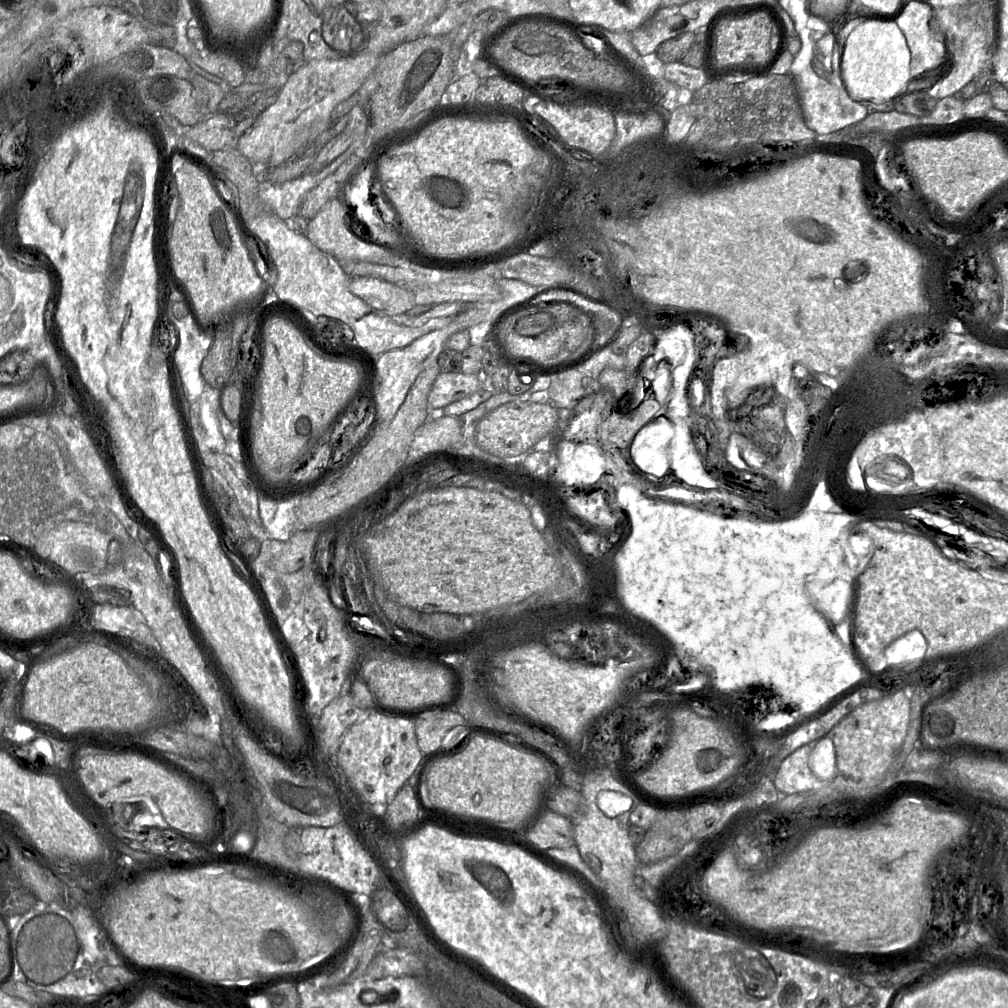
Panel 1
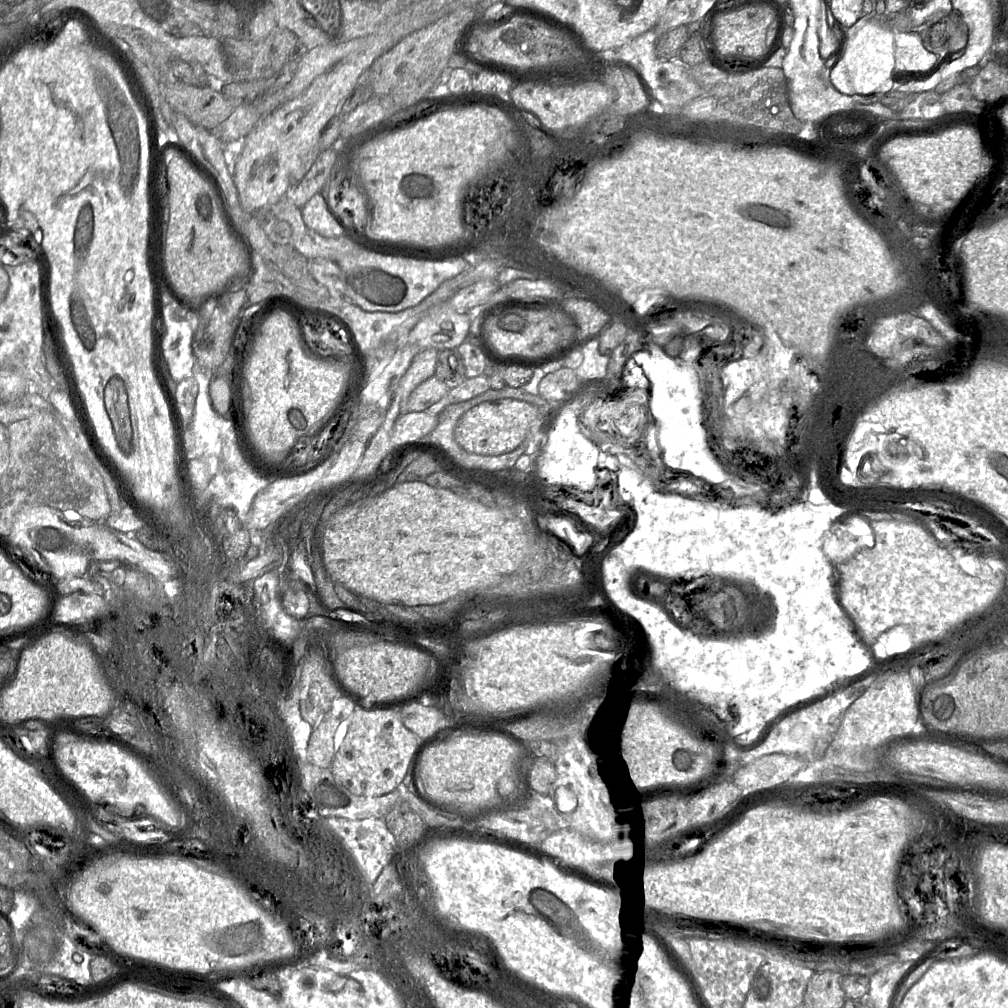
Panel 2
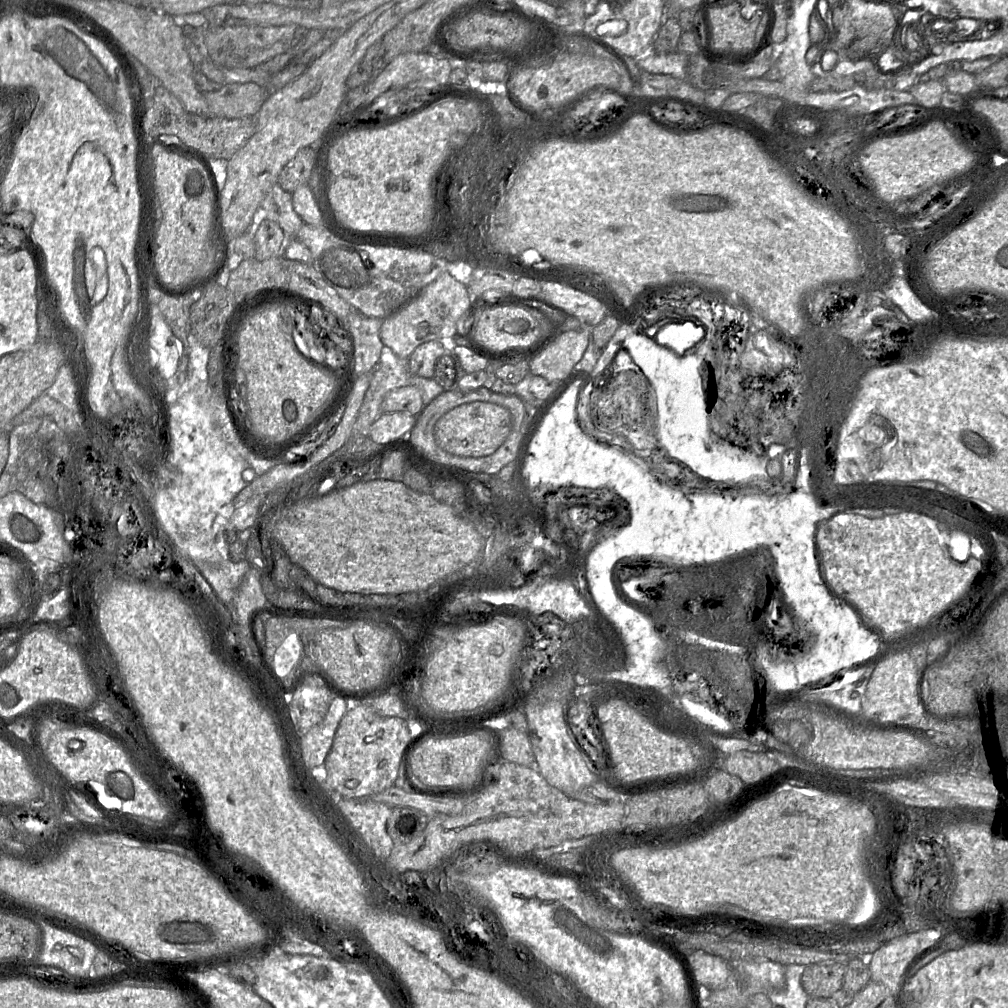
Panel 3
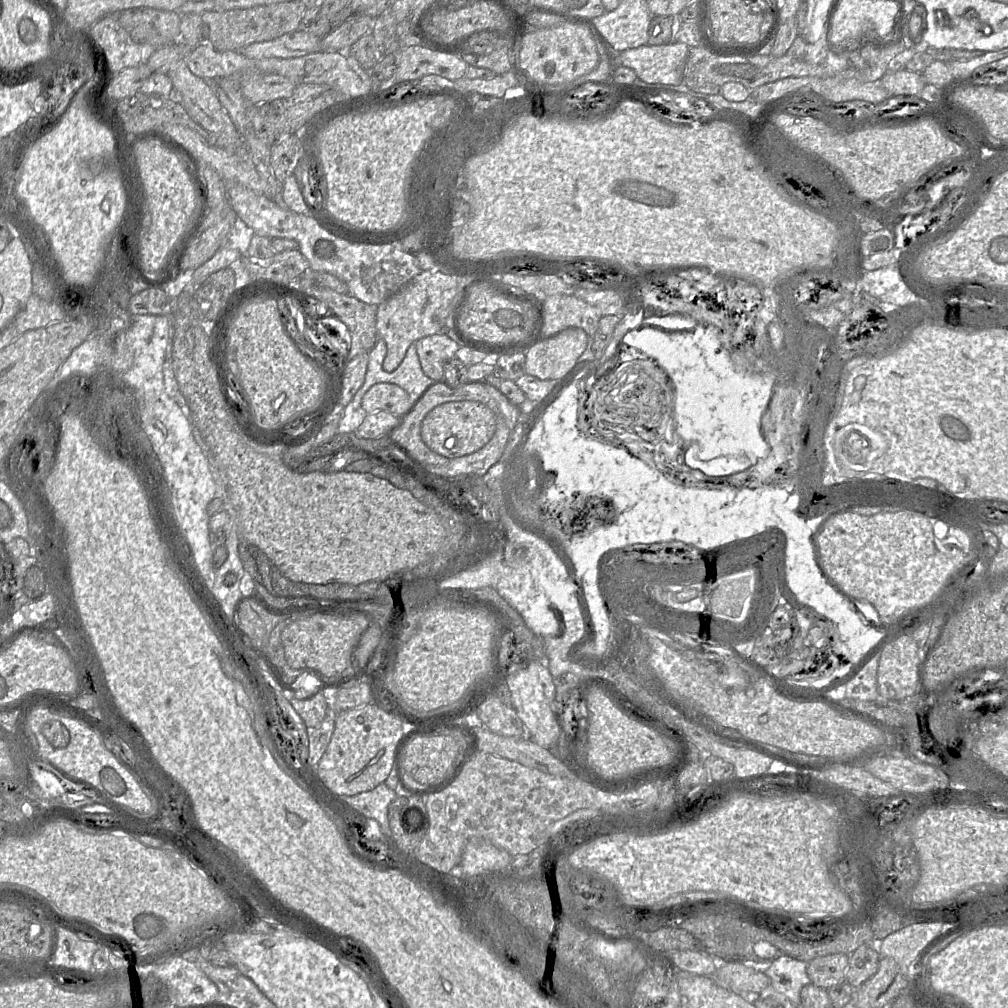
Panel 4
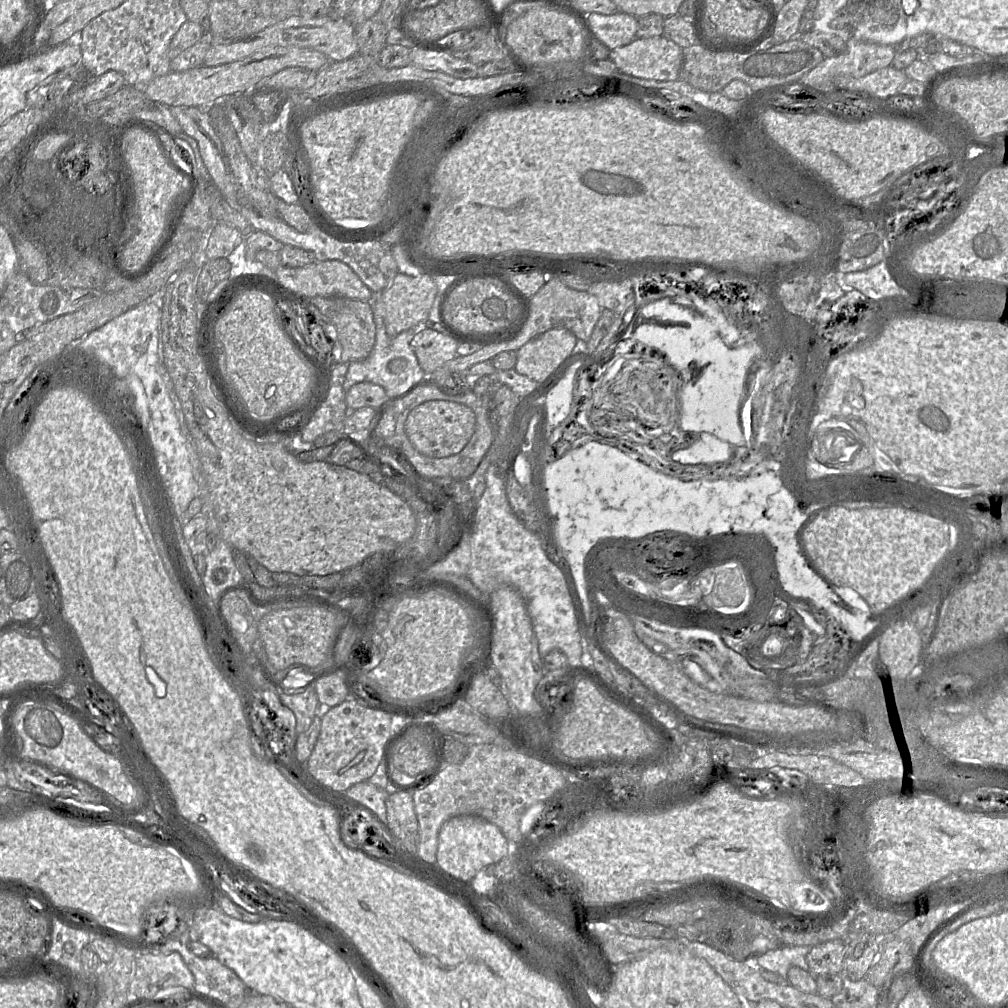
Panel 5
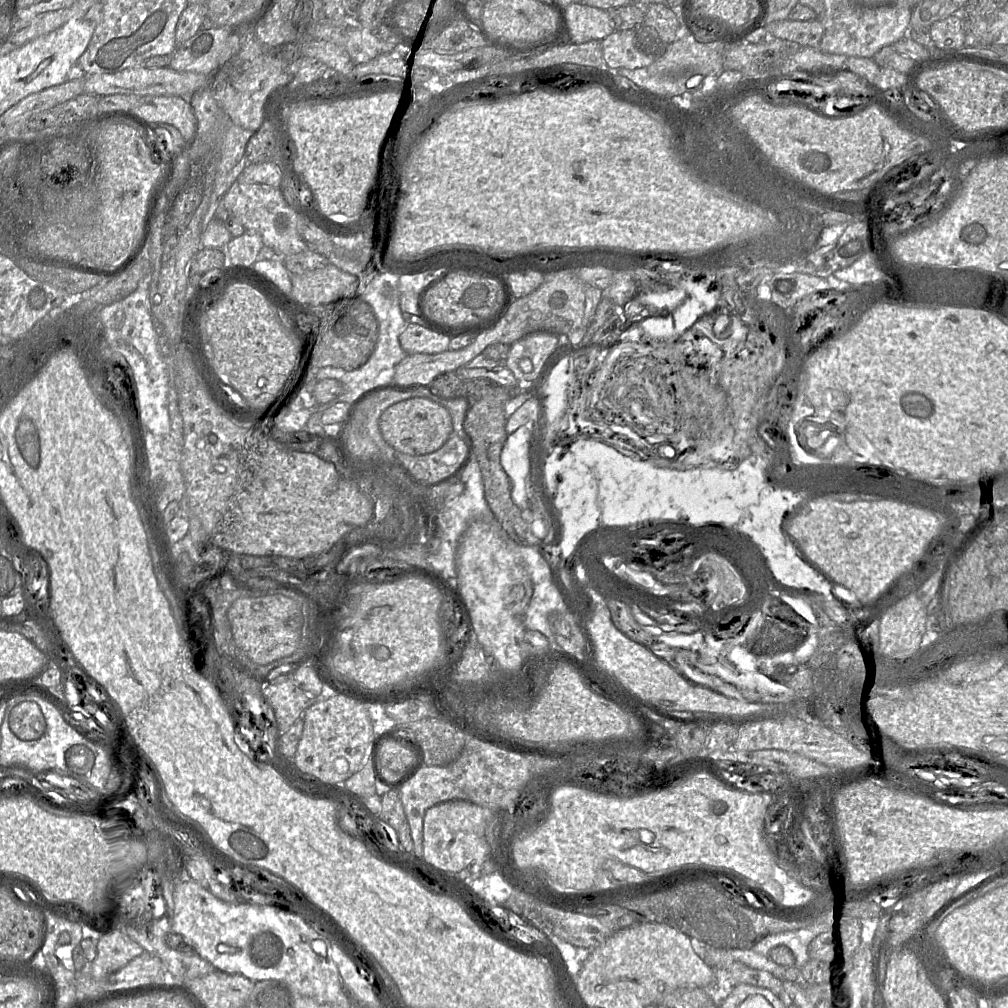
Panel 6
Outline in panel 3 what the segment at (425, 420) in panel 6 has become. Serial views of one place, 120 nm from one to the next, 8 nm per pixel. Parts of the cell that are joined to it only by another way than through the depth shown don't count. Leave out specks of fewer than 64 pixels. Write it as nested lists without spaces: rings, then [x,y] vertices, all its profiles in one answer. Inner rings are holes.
[[[474,401],[461,404],[441,416],[434,426],[434,438],[444,451],[461,457],[482,457],[494,453],[512,429],[510,411],[498,404]]]

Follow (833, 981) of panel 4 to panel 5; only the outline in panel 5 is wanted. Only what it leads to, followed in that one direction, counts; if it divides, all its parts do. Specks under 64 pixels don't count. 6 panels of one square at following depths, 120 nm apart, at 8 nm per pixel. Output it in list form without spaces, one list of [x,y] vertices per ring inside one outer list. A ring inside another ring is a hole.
[[[830,940],[809,949],[807,963],[813,977],[822,974],[839,974],[843,968],[844,942]]]

